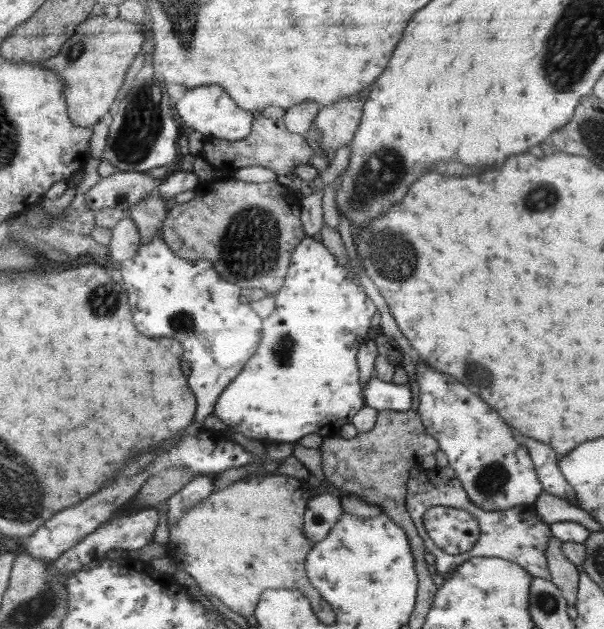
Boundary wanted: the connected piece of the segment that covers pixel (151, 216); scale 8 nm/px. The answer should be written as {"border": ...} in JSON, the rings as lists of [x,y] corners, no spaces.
{"border":[[[154,190],[126,212],[139,230],[141,244],[150,242],[161,232],[163,218],[166,218],[168,211],[165,203],[166,200]]]}

